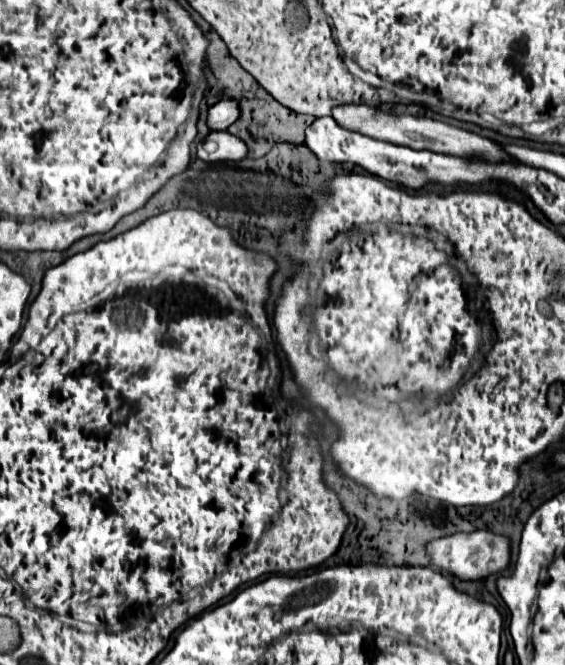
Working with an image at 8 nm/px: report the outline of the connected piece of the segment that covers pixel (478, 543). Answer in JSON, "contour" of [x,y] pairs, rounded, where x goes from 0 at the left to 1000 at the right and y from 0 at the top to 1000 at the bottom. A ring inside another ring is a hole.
{"contour":[[[834,798],[834,802],[802,802],[791,808],[777,808],[752,820],[752,832],[766,856],[816,874],[855,871],[865,862],[883,862],[901,847],[901,814],[887,805],[873,805],[865,798]]]}

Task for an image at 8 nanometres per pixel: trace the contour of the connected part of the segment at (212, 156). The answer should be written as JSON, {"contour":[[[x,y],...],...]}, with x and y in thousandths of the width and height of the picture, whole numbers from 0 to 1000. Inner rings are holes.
{"contour":[[[373,197],[349,218],[349,236],[366,245],[373,245],[373,242],[423,242],[434,233],[437,233],[434,215],[402,197]]]}

